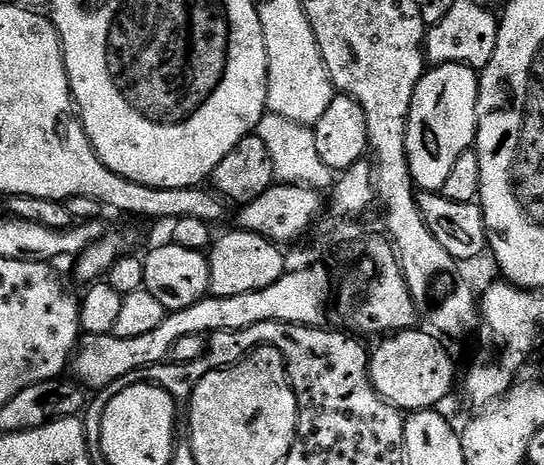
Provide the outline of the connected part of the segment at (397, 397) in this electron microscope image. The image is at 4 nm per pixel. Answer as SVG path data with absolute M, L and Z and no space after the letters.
M418 330L399 331L385 336L375 342L378 344L374 351L372 347L368 355L368 374L374 392L385 403L391 403L403 413L437 408L454 387L454 363L442 348L443 340L429 330Z

